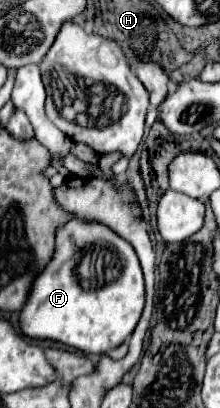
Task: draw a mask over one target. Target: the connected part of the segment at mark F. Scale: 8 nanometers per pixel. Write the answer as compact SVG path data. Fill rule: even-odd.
M73 218L71 222L65 224L65 228L61 228L57 232L57 252L55 252L53 260L49 262L49 266L33 282L29 302L21 310L21 332L29 338L43 338L43 340L61 342L61 344L71 346L71 348L85 352L85 354L103 354L103 352L107 352L127 340L127 336L133 332L133 328L137 326L137 322L141 318L143 304L145 304L143 274L141 274L141 266L139 266L138 257L135 256L131 244L125 242L123 238L119 238L106 226L87 224L79 218ZM92 247L105 247L106 250L116 253L123 262L123 270L121 270L121 278L117 278L116 281L109 282L93 292L85 292L77 282L77 262L81 262L82 257Z

